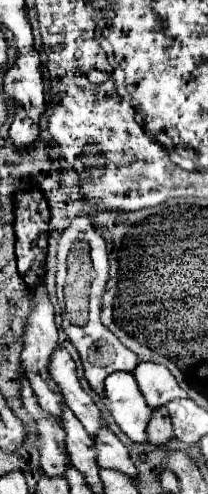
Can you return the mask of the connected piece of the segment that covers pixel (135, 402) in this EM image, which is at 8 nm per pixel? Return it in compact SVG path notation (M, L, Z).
M114 372L104 380L104 406L134 442L146 442L146 418L150 418L150 408L142 398L138 384L130 372Z

